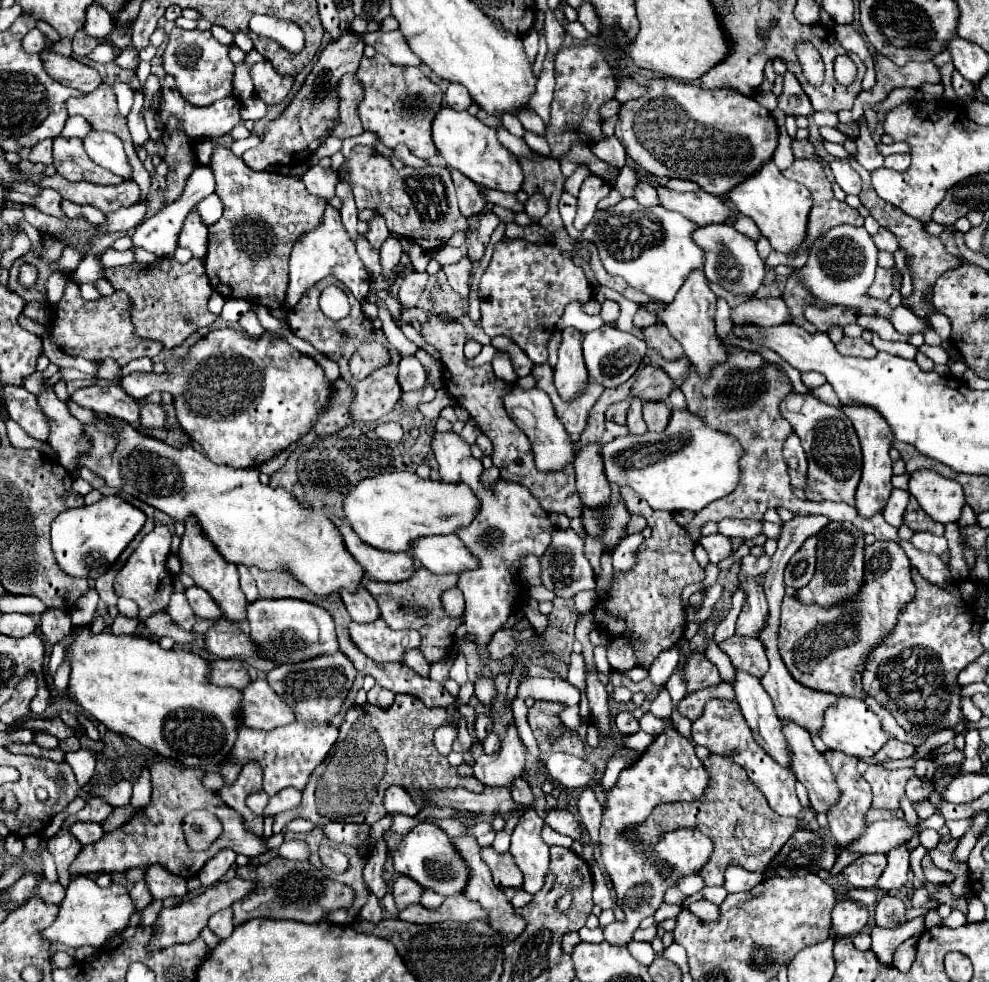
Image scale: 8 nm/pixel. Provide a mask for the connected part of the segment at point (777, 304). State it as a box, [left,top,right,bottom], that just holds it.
[731,299,789,327]

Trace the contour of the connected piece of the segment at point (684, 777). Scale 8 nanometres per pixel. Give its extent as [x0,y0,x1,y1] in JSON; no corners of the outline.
[599,727,713,945]

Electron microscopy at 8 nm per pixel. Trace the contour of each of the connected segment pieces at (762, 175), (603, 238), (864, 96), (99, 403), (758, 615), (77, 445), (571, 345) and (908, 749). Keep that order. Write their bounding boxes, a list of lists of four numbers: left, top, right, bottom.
[[727,161,813,255],[581,199,705,303],[837,55,941,124],[71,385,139,423],[737,579,769,637],[39,372,91,473],[555,327,587,401],[877,741,915,761]]

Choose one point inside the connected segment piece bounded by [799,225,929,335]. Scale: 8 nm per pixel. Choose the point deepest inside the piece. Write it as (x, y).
(842, 263)

